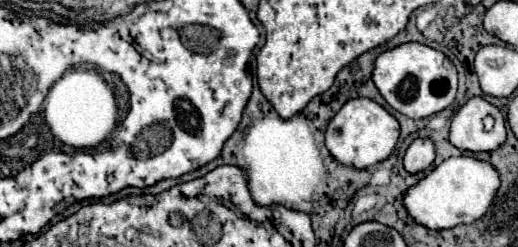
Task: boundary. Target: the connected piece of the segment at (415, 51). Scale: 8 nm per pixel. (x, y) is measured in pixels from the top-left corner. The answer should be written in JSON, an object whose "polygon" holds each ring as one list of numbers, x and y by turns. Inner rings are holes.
{"polygon":[[404,43,378,55,372,81,392,109,416,121,452,105,458,85,454,63,444,53,422,43]]}

